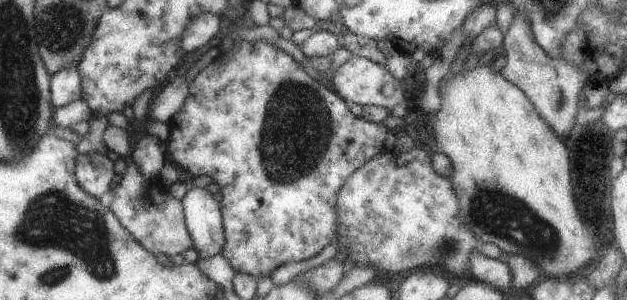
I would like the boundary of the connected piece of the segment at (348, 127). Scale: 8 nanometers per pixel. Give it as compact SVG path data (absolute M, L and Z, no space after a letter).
M262 39L256 40L256 42L236 41L238 43L229 52L220 53L192 78L187 99L167 123L169 133L163 145L167 161L172 162L180 171L189 173L192 178L208 176L211 183L218 185L219 211L224 239L221 253L235 274L244 273L253 276L259 282L261 277L268 277L281 264L306 260L333 242L335 233L334 201L338 189L355 168L384 150L382 142L389 135L390 130L376 116L372 115L362 119L354 117L345 100L341 99L325 81L310 78L302 66L281 49L277 49L274 45L271 46Z

